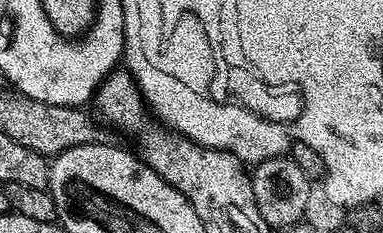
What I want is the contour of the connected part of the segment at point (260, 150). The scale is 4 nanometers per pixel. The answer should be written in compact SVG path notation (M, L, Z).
M138 36L124 38L123 63L127 71L132 73L140 95L145 105L150 109L151 115L162 122L163 127L173 131L178 136L185 136L204 148L217 148L223 152L233 152L245 165L255 166L263 160L275 156L283 156L289 151L291 142L286 142L286 134L281 134L270 124L270 118L262 118L258 114L258 106L241 104L208 104L198 96L190 94L188 88L174 84L174 80L160 74L156 68L144 62L142 50L138 50Z

